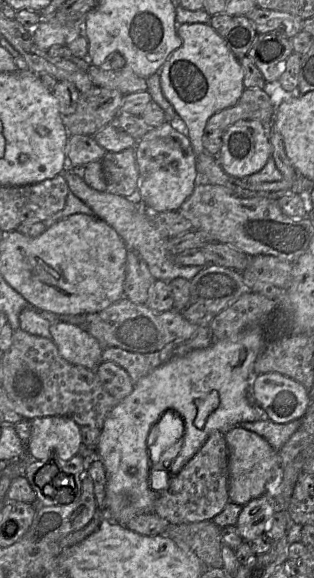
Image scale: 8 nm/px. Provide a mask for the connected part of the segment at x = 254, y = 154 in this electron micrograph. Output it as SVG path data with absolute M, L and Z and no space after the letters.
M241 120L222 136L219 163L230 176L244 178L261 170L271 155L266 129L258 120Z

